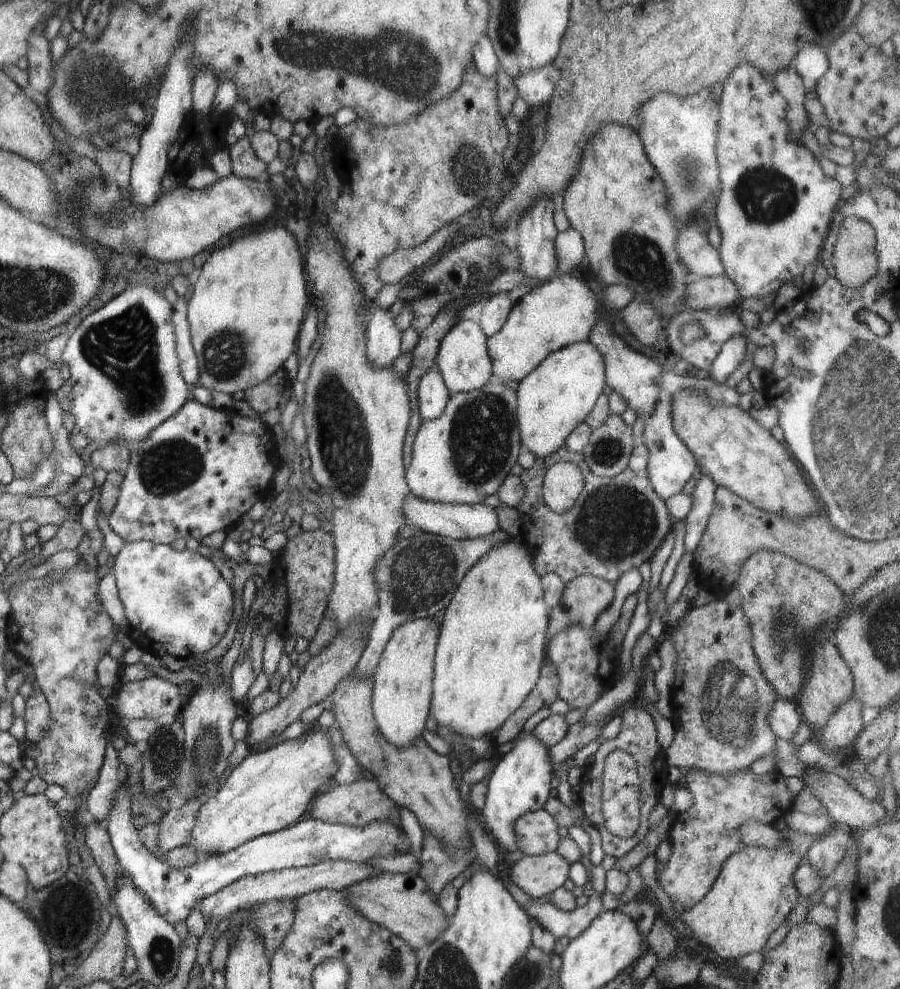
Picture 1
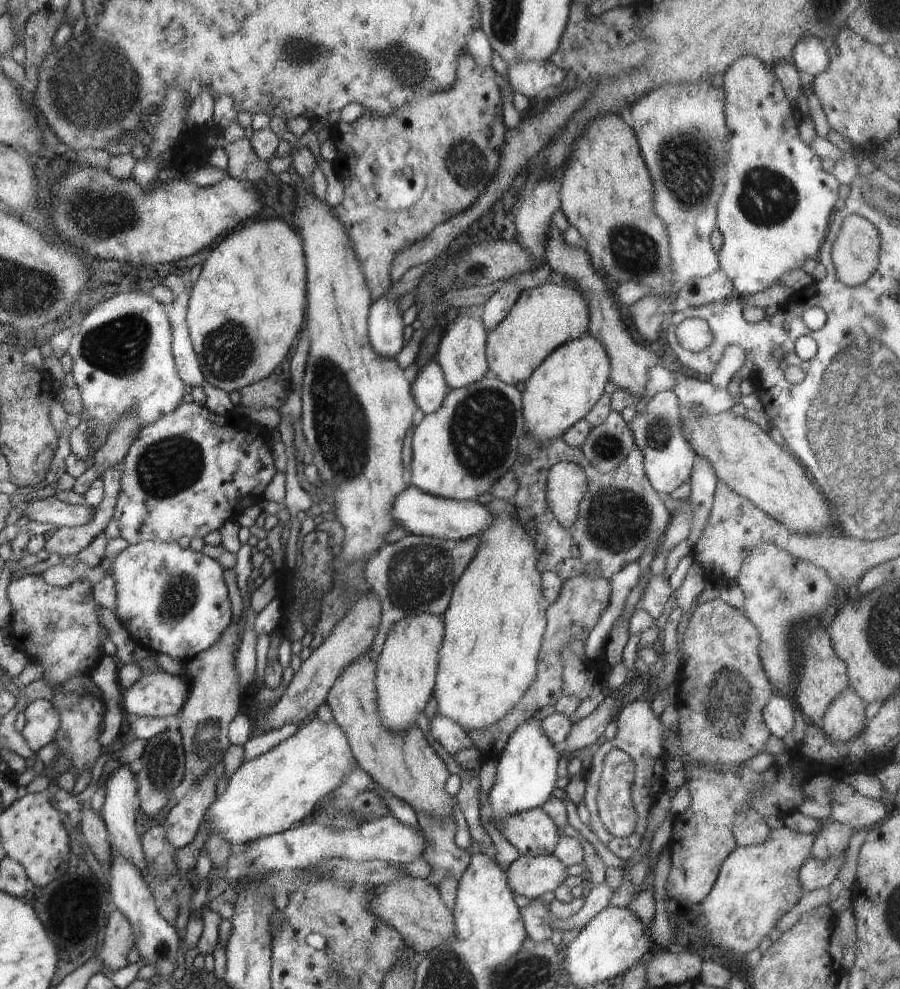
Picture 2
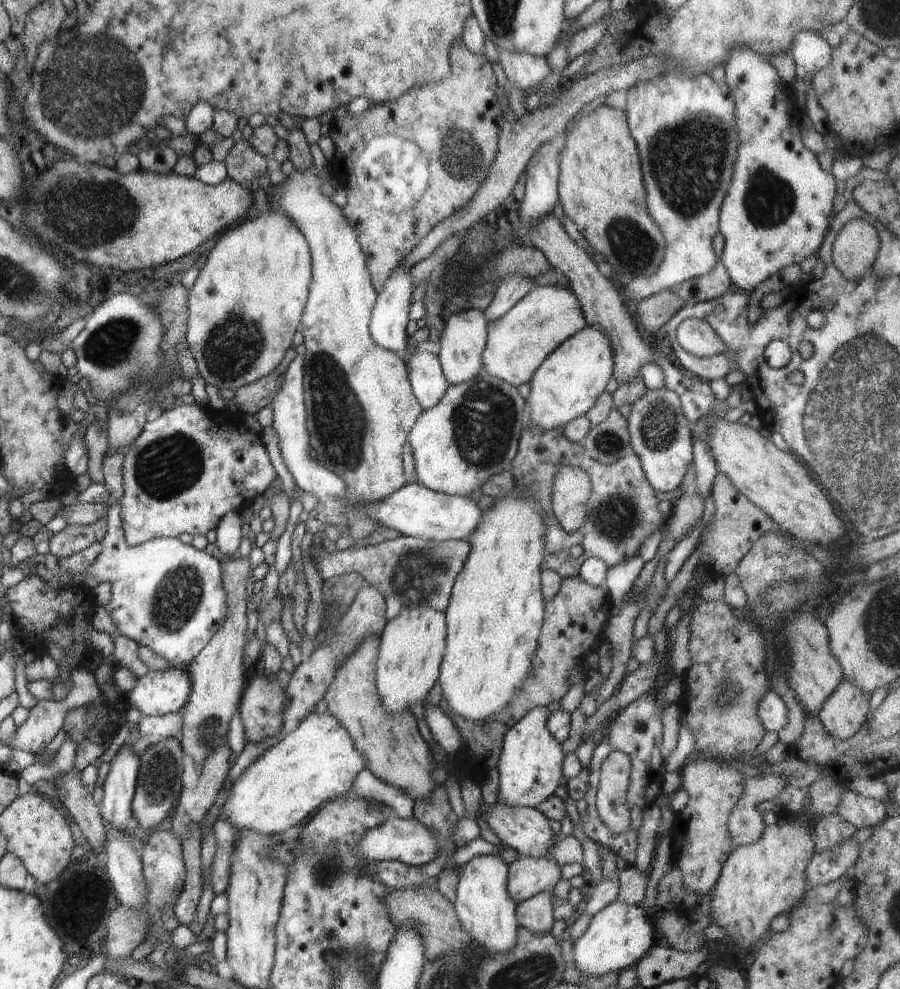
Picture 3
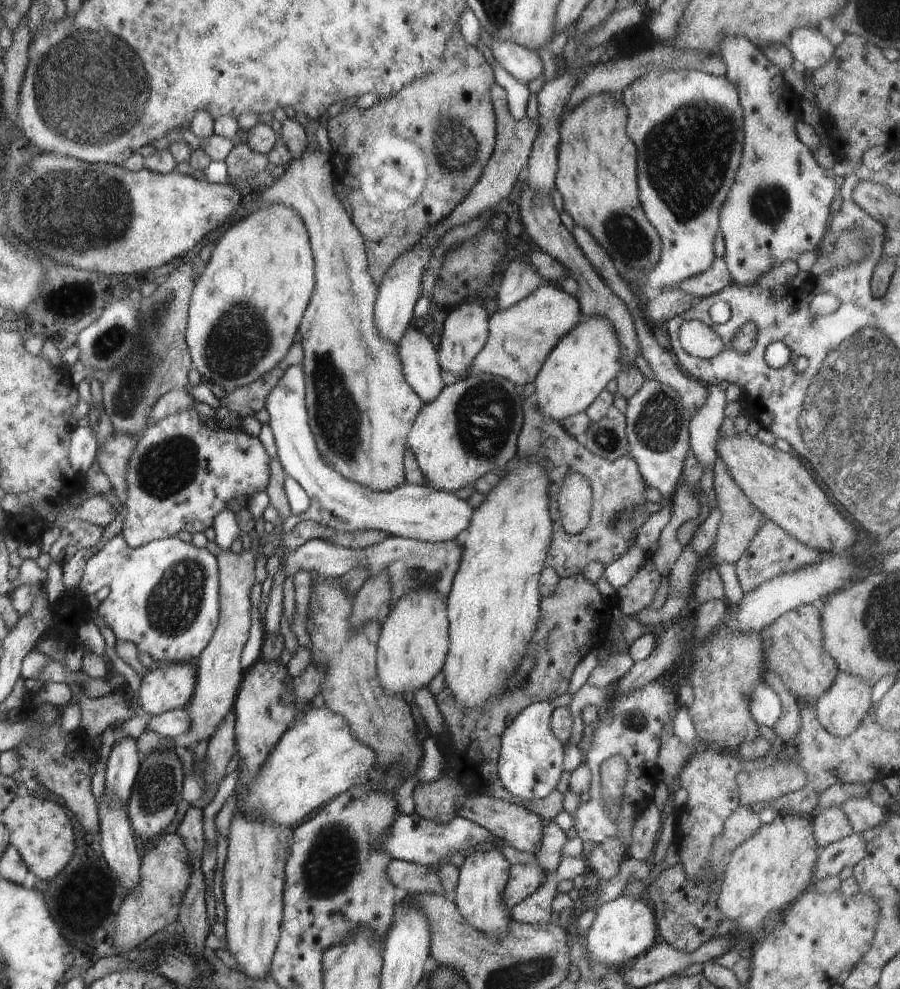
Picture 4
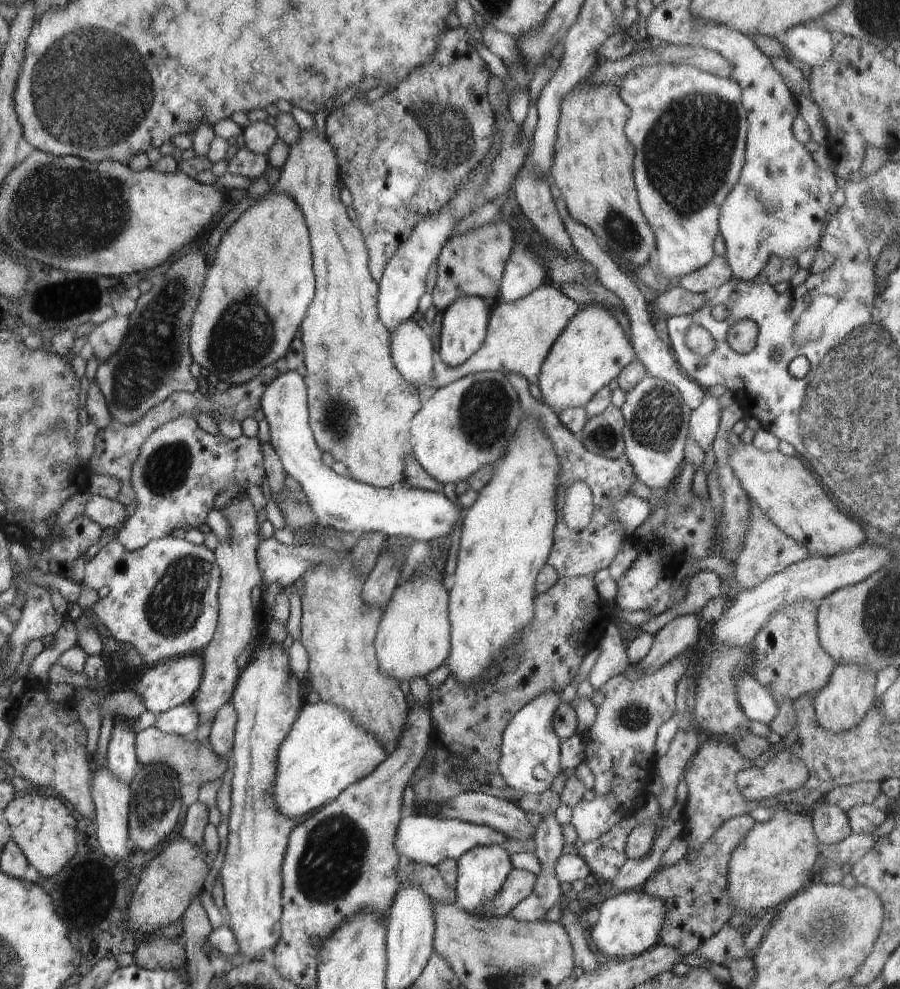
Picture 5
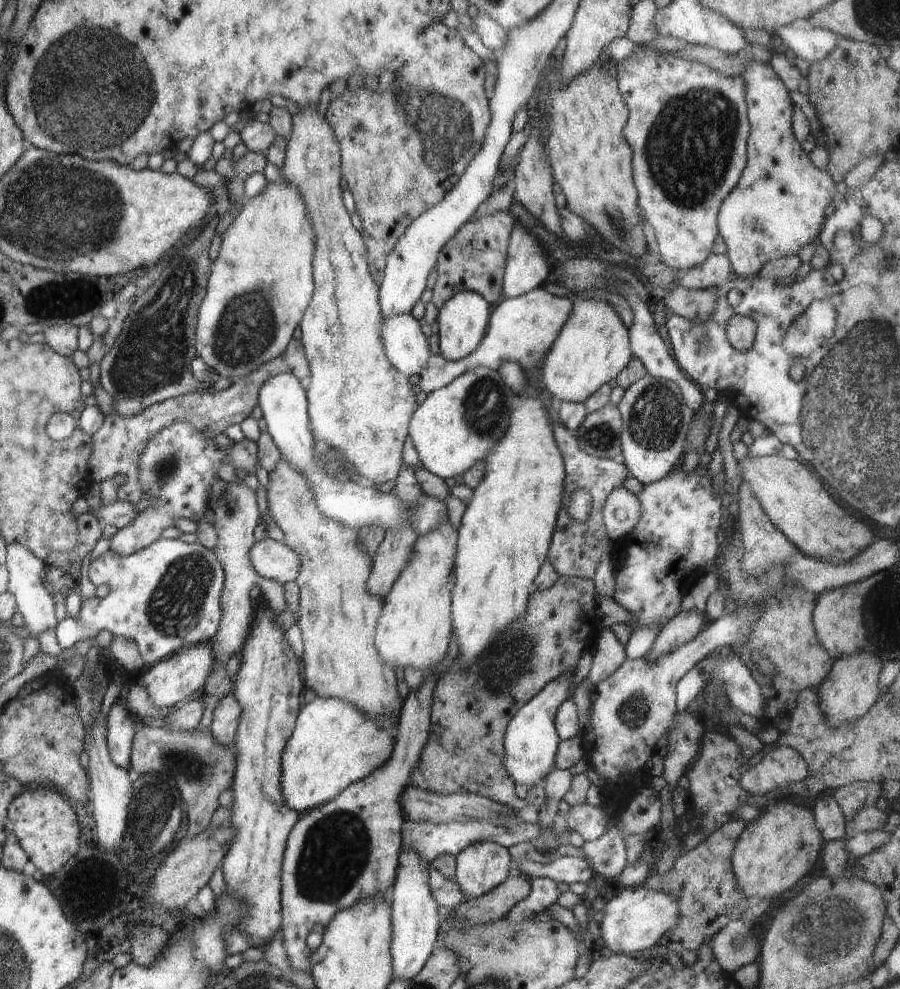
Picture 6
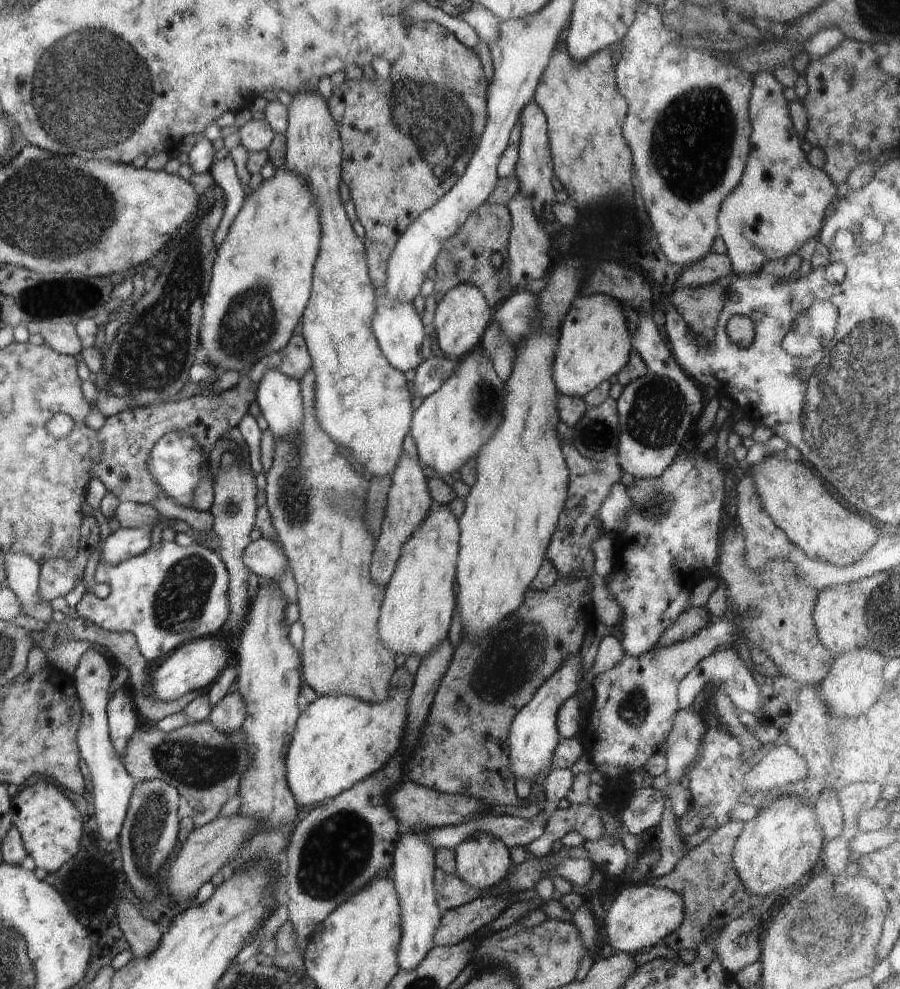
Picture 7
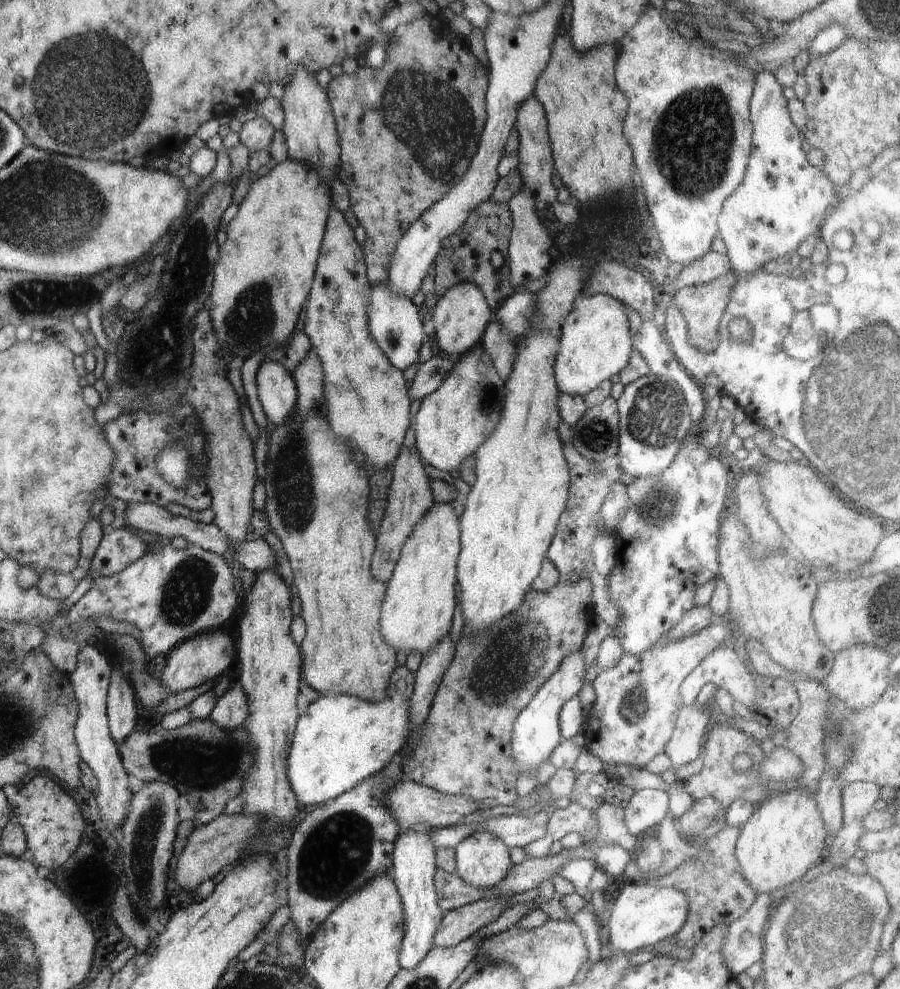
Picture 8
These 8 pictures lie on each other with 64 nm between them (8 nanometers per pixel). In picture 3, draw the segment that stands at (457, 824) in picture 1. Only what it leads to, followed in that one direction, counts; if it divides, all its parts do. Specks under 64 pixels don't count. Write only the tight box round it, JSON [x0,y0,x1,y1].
[324,636,436,800]

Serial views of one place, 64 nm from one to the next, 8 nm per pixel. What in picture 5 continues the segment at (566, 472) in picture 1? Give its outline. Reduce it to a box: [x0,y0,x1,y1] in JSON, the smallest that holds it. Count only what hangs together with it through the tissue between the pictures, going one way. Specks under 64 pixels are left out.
[559,481,593,531]

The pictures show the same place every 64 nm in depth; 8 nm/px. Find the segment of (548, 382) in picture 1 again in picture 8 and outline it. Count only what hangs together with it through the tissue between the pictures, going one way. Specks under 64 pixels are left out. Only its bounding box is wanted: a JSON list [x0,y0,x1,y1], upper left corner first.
[554,294,633,396]

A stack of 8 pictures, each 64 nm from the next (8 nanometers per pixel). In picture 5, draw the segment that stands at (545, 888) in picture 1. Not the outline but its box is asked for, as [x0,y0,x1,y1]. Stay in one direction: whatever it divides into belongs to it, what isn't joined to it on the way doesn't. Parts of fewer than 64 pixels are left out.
[476,868,537,918]

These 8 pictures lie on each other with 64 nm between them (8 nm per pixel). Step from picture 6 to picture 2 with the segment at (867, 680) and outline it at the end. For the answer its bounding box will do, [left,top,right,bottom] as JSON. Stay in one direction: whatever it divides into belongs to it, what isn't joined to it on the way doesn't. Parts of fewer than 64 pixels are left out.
[820,686,868,742]

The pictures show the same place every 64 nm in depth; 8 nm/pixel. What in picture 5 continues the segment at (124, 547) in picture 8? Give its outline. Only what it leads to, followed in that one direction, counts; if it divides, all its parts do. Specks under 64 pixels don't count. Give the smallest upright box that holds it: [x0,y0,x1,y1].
[117,415,268,551]

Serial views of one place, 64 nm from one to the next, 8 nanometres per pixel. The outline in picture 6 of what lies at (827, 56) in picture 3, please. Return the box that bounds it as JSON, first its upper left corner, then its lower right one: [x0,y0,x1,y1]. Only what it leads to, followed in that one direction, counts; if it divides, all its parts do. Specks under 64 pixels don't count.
[780,19,838,64]

